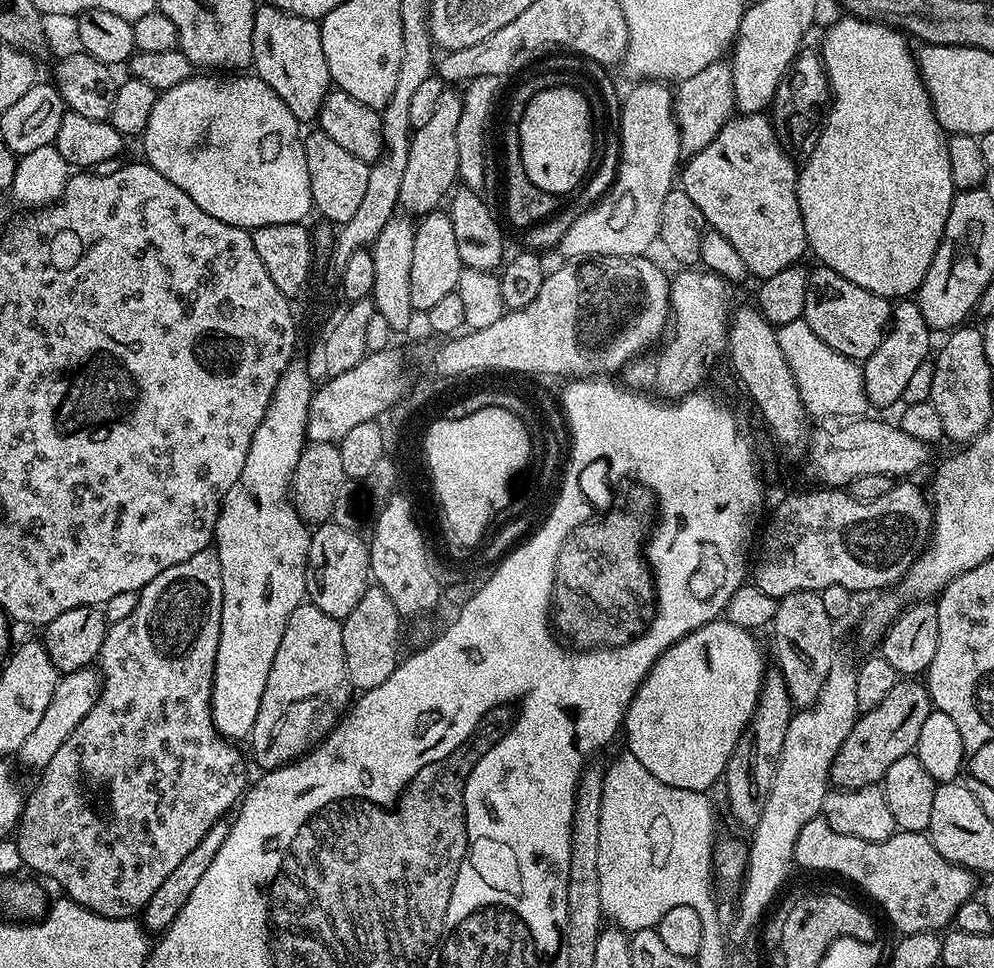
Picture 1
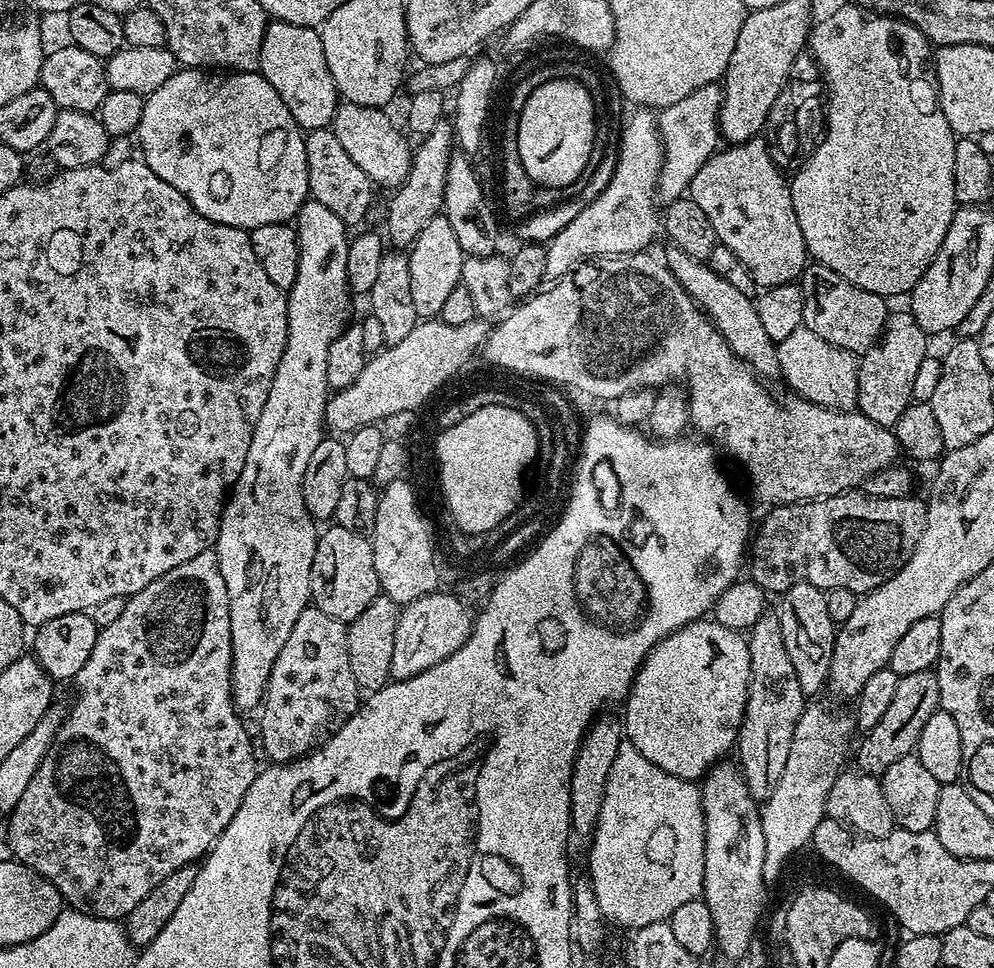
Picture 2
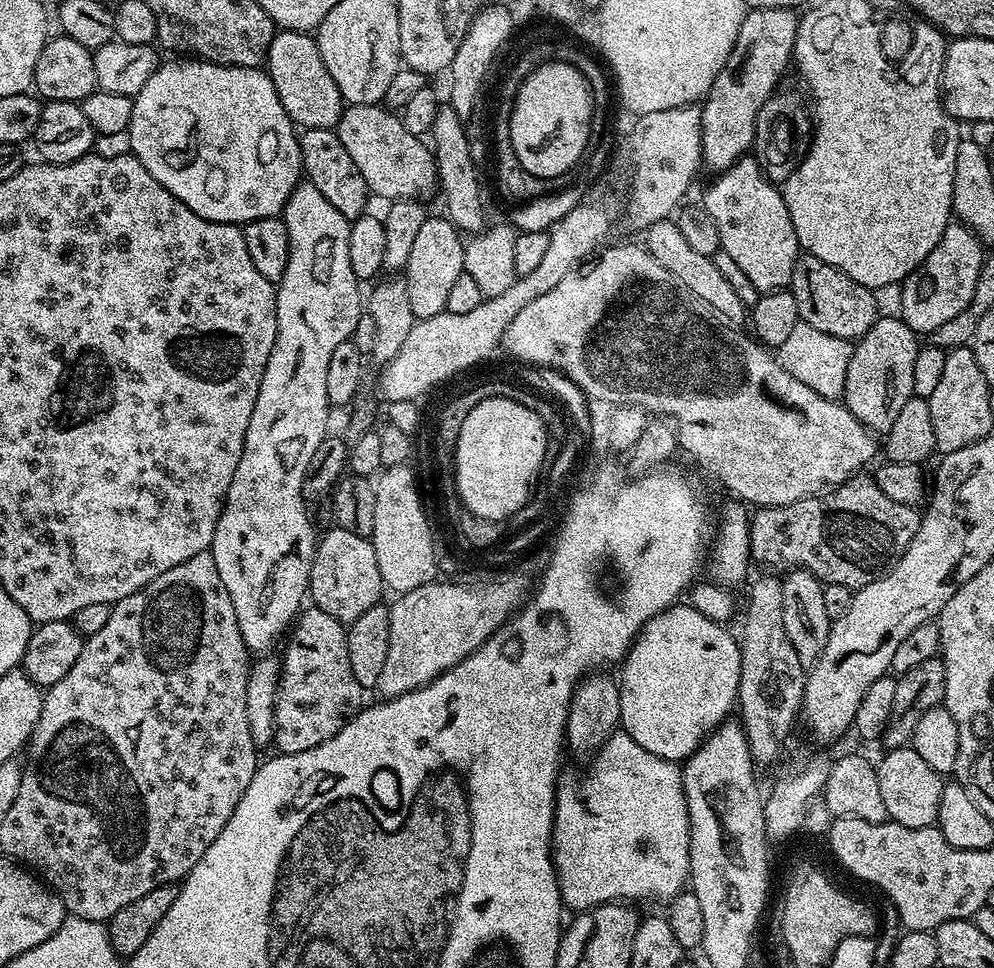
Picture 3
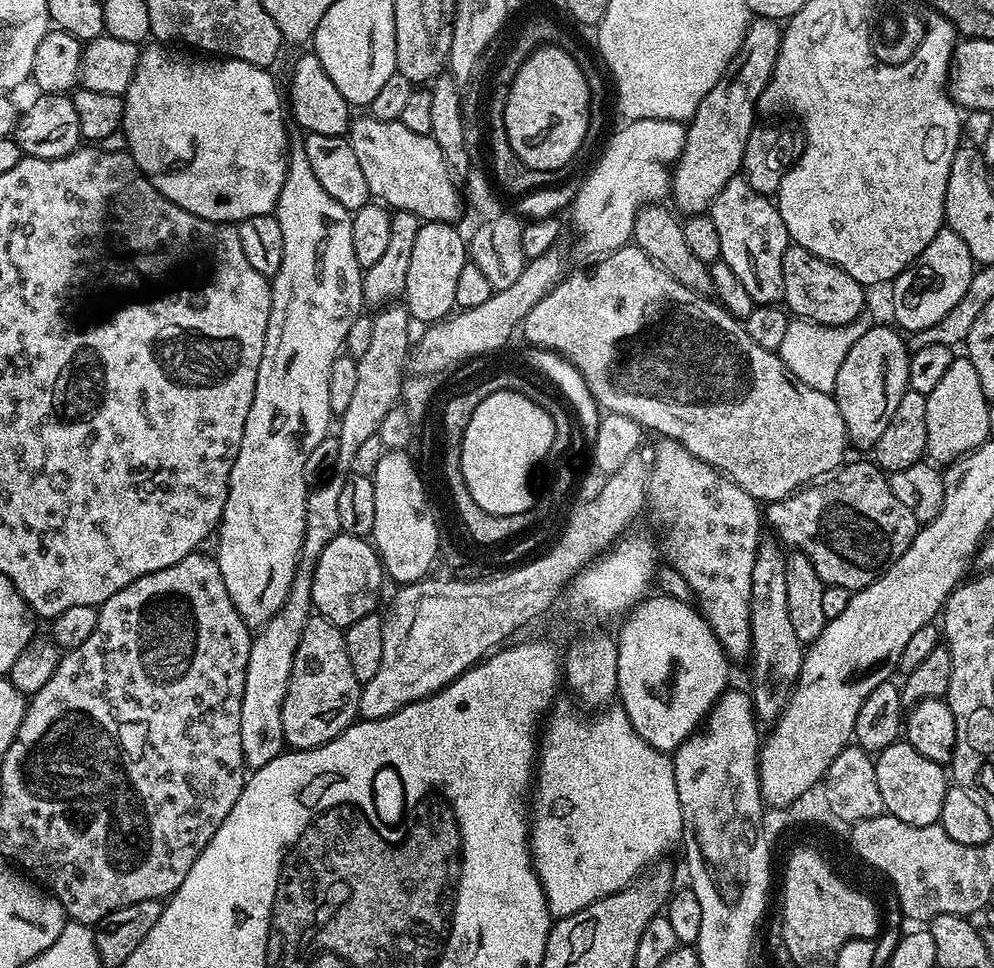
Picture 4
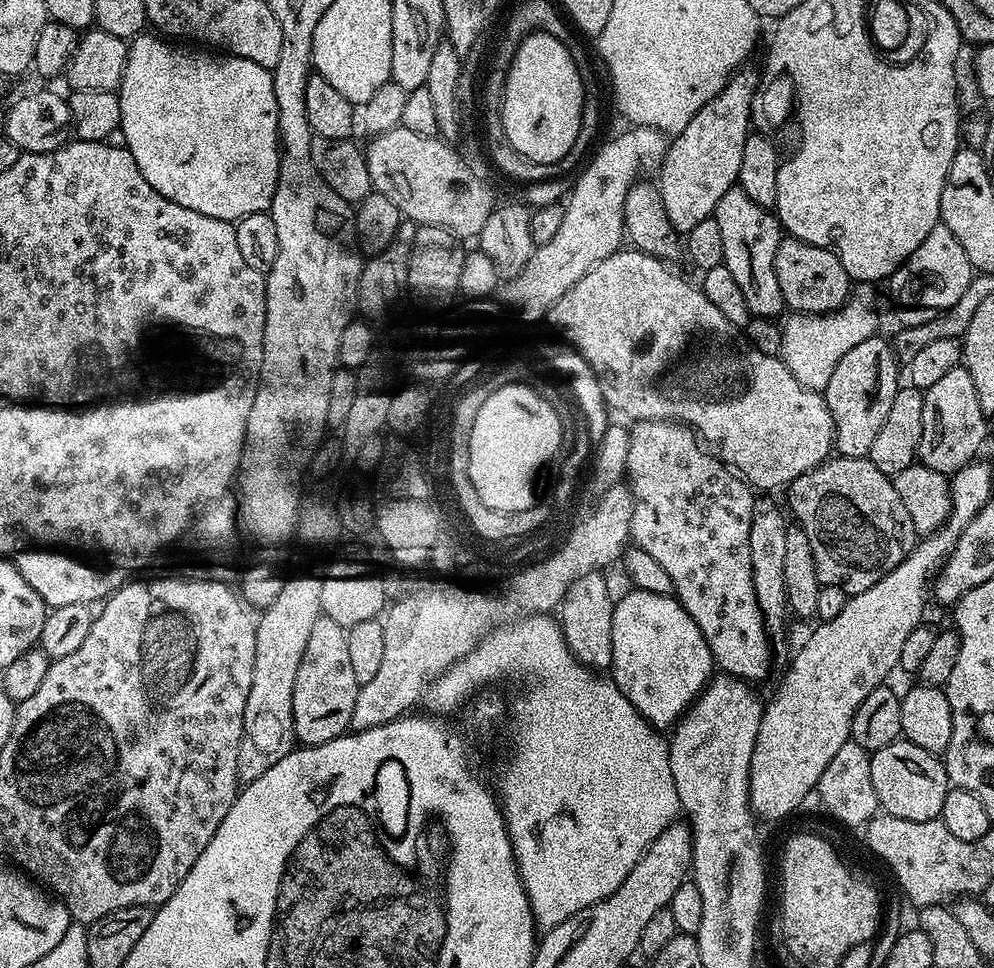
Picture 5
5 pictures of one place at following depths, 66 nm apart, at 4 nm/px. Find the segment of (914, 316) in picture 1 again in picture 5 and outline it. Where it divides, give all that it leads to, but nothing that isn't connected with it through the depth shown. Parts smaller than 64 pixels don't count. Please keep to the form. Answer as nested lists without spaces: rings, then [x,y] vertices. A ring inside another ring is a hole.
[[[877,334],[866,338],[858,342],[854,350],[849,350],[842,362],[838,362],[823,390],[832,419],[834,448],[841,456],[867,457],[882,422],[886,422],[886,413],[894,402],[894,394],[902,386],[902,368],[896,359],[896,349],[882,336]]]

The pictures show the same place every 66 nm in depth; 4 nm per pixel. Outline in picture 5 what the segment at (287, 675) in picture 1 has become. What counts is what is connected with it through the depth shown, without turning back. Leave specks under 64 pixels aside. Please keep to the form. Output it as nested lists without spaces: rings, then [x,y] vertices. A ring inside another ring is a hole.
[[[321,615],[307,639],[295,675],[293,694],[293,728],[301,745],[325,744],[349,731],[361,684],[354,678],[347,637],[348,629],[338,626],[334,618]]]

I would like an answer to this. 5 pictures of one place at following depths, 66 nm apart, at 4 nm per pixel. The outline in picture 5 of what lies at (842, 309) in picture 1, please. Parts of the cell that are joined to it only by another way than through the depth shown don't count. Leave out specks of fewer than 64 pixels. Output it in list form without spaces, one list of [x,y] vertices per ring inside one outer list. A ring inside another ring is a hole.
[[[793,236],[781,239],[778,254],[774,254],[774,274],[778,274],[778,287],[782,289],[784,303],[793,313],[834,312],[846,303],[854,287],[835,254]]]

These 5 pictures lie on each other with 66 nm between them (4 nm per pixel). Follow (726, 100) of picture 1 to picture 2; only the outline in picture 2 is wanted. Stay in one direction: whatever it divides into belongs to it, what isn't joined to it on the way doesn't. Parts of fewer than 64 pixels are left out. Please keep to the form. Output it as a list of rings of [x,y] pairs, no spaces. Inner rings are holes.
[[[713,82],[686,94],[680,102],[674,102],[669,108],[659,109],[658,127],[660,145],[664,148],[664,161],[656,183],[656,196],[661,201],[681,199],[687,193],[694,174],[698,174],[712,153],[717,151],[721,95],[721,85]]]

